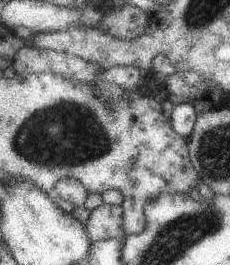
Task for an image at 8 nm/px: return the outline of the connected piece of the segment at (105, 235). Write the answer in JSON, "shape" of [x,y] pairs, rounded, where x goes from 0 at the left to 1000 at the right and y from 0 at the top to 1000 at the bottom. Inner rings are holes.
{"shape":[[[452,770],[417,796],[396,796],[378,857],[404,909],[452,902],[557,902],[557,887],[530,864],[539,842],[535,777]]]}

